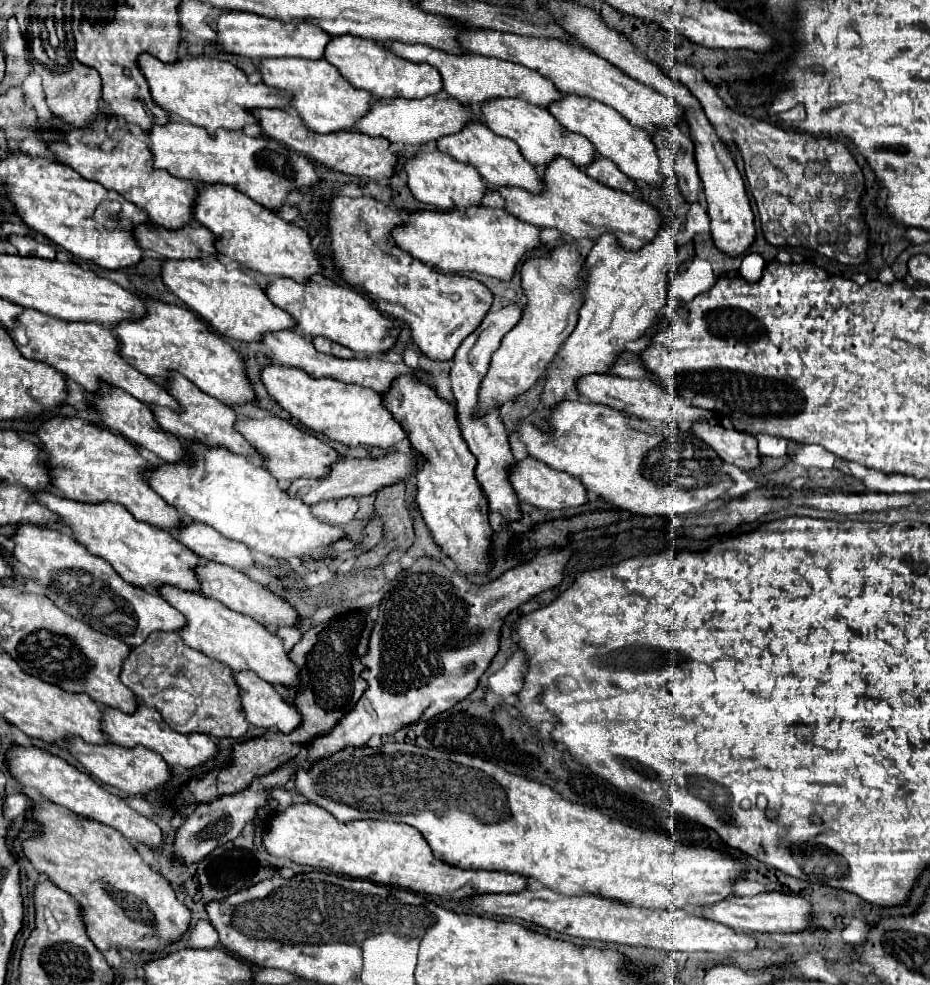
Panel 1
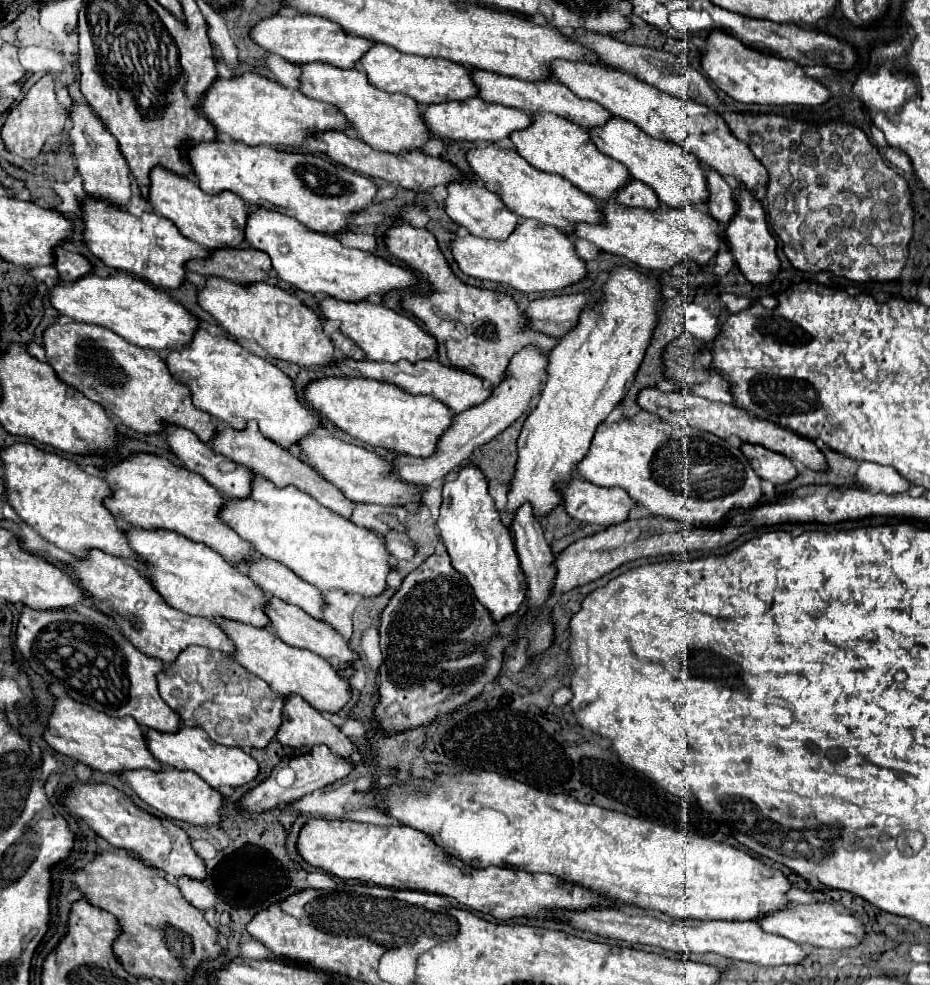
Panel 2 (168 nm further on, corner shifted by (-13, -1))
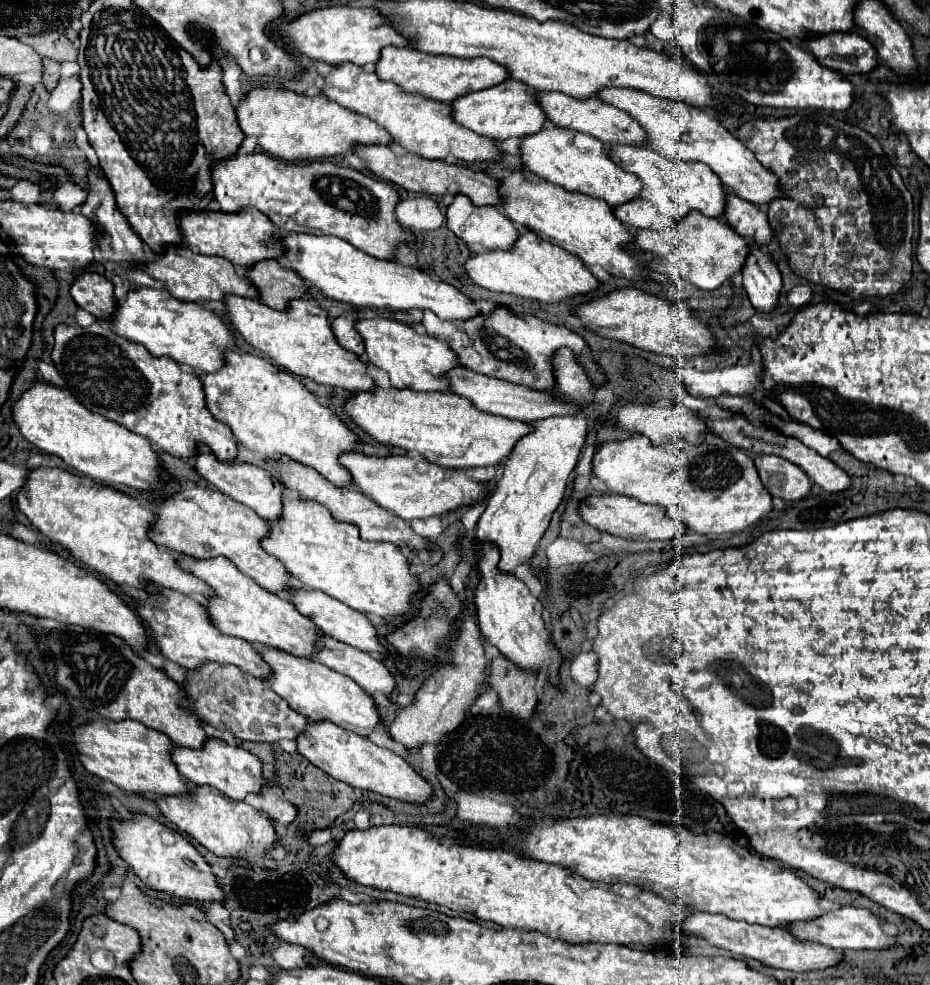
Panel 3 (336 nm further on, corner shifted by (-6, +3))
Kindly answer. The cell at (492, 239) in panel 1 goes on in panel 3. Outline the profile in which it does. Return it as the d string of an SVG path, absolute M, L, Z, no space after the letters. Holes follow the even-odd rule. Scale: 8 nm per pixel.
M535 232L519 234L515 248L509 248L507 252L501 250L473 252L465 262L465 272L475 284L487 290L509 292L521 298L531 298L541 302L559 302L569 296L593 292L599 286L597 278L587 270L587 266L575 254L561 250L557 244L543 240Z

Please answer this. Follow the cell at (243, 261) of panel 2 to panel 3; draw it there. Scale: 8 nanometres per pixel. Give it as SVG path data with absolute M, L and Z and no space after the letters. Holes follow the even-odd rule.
M261 260L259 264L247 268L245 274L247 280L259 288L257 300L277 310L283 310L287 300L301 298L307 292L305 282L277 260Z

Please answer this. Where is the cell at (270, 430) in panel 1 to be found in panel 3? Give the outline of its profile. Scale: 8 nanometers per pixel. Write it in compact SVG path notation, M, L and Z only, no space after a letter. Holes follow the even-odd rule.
M343 452L339 462L351 474L351 486L363 492L367 498L377 500L381 508L395 512L403 520L421 520L441 512L455 510L459 506L477 502L483 498L485 488L481 482L467 478L463 472L445 476L445 470L423 456L369 456L363 452Z

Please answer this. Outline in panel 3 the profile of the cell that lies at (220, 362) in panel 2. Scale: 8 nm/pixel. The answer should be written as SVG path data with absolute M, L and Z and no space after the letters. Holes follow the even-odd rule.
M227 350L223 368L213 374L203 374L201 378L203 378L203 386L205 386L207 410L215 418L219 418L223 424L227 424L231 428L231 432L235 434L237 442L247 446L253 454L257 454L263 460L279 456L279 454L287 454L295 462L315 468L317 472L327 476L329 482L333 482L337 486L347 486L351 482L349 472L337 462L337 458L341 452L355 450L357 436L353 432L349 432L347 426L329 408L321 406L315 400L315 396L291 374L287 374L285 370L281 370L279 366L271 364L265 358L259 358L253 354L241 354L237 350Z

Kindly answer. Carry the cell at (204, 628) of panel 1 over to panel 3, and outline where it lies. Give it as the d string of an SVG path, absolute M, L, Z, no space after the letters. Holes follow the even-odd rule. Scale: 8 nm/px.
M259 644L259 654L269 664L271 670L265 682L275 694L287 700L295 712L313 720L329 720L359 736L369 736L371 730L379 724L379 714L375 710L373 698L351 678L319 662L299 660L299 656L287 656L287 652L279 652L277 648L267 648Z

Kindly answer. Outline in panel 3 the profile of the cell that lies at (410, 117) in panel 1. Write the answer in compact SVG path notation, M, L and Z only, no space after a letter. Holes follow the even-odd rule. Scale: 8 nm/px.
M507 78L493 88L459 96L457 100L451 102L451 112L457 124L467 126L475 134L495 138L495 140L507 140L515 136L521 138L527 134L535 134L543 128L543 122L545 122L545 112L533 100L531 88L513 78Z

